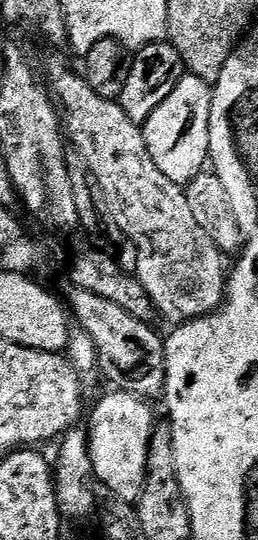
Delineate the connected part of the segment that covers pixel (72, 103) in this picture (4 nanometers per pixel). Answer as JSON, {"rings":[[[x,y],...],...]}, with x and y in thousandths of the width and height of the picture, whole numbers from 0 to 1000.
{"rings":[[[240,106],[190,107],[186,148],[198,176],[240,202],[240,230],[256,239],[260,257],[275,272],[345,302],[360,339],[399,383],[419,383],[438,411],[512,443],[516,456],[543,465],[519,509],[550,522],[566,544],[589,554],[593,572],[609,580],[620,576],[643,591],[671,593],[663,598],[682,604],[725,600],[733,593],[818,585],[864,563],[876,546],[872,469],[814,441],[814,433],[798,433],[798,426],[767,419],[767,409],[736,389],[725,354],[702,343],[659,337],[659,330],[643,330],[643,322],[628,322],[628,315],[597,307],[597,293],[581,293],[566,278],[547,231],[504,226],[453,187],[364,174],[322,139],[298,128],[291,133]]]}

